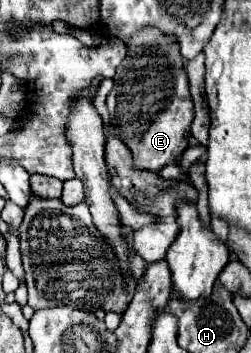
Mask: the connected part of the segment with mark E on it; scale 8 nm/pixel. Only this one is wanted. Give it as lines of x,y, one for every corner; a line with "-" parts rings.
141,29
127,43
127,57
117,67
115,85
107,97
111,125
115,135
129,147
133,167
155,175
167,163
177,161
187,149
193,123
193,101
189,81
183,69
183,57
173,37
157,29

